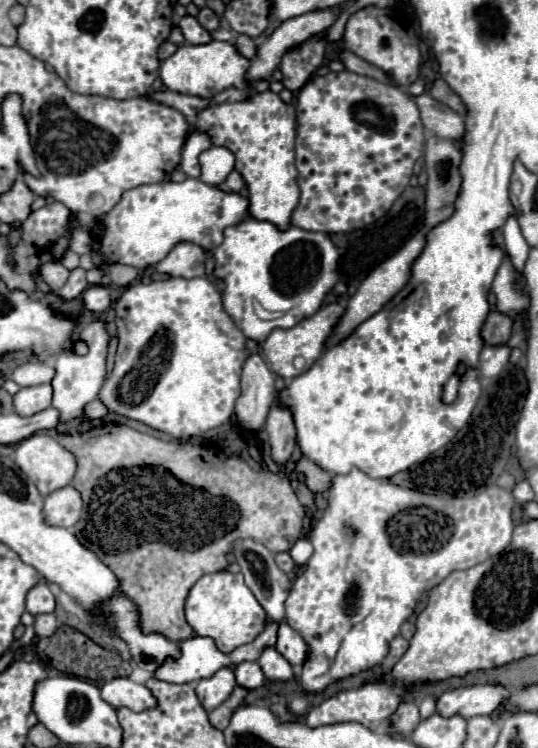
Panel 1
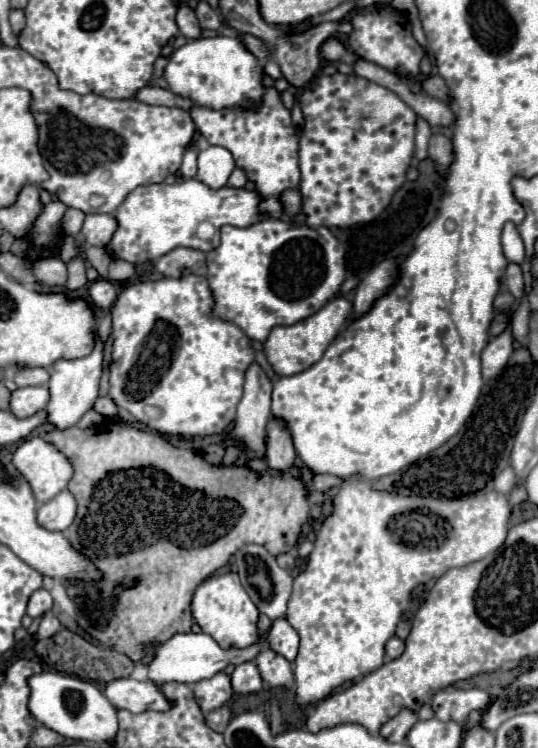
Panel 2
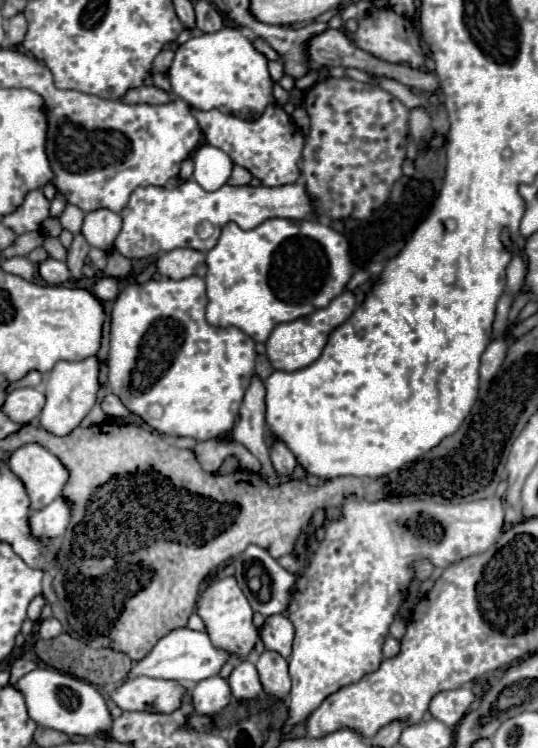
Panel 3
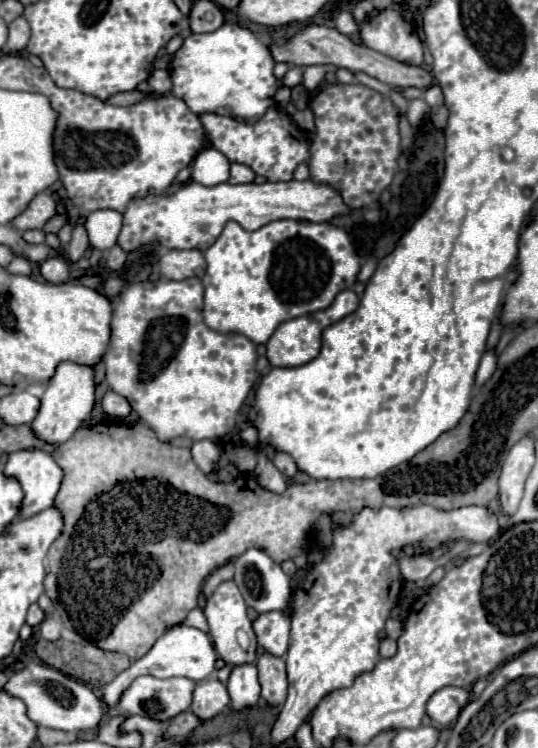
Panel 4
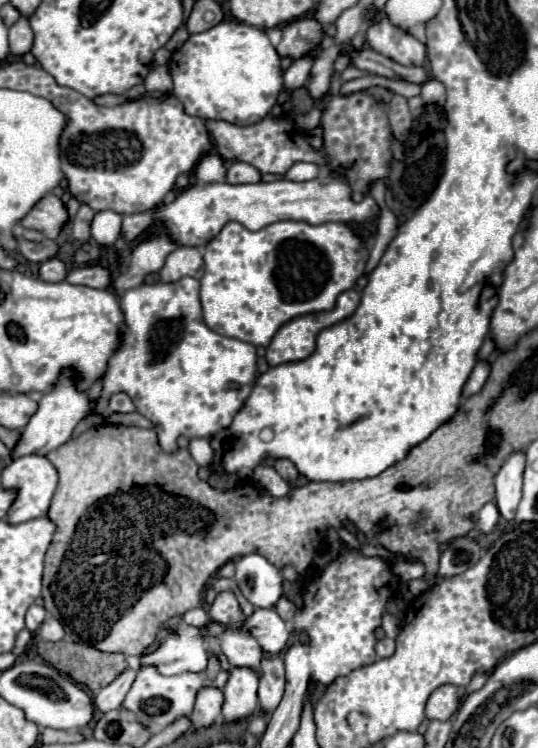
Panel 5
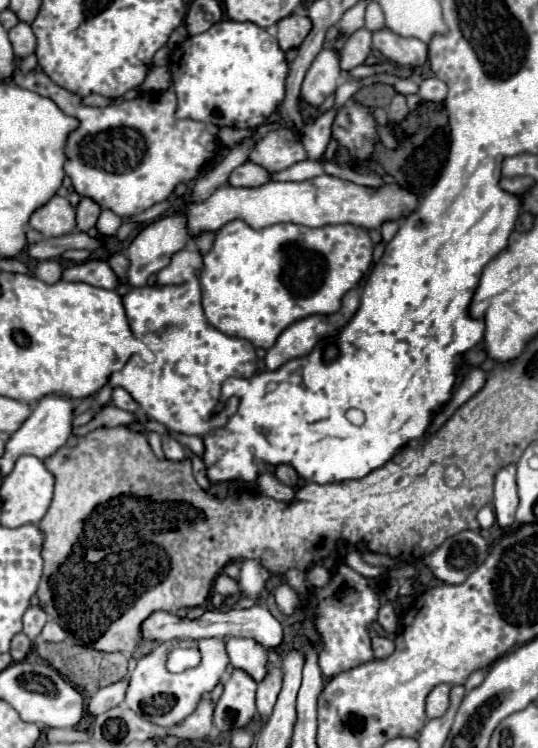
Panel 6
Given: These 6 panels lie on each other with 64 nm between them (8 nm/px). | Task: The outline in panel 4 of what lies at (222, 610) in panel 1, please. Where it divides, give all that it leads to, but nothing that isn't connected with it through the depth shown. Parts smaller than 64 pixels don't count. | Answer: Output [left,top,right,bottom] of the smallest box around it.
[204,582,256,666]

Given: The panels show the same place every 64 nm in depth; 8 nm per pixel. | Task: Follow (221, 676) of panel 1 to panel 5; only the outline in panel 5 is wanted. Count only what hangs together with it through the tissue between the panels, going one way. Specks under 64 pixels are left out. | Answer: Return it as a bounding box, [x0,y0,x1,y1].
[190,686,222,728]

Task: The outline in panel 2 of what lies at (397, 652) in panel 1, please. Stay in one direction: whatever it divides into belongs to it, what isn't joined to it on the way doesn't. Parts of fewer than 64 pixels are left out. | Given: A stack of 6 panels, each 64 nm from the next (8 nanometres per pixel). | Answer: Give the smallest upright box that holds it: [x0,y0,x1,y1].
[386,636,404,658]

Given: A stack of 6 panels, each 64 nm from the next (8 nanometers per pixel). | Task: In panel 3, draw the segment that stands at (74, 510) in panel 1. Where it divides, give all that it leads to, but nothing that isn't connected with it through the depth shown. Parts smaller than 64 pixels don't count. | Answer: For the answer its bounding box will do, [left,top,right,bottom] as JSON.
[30,498,70,540]

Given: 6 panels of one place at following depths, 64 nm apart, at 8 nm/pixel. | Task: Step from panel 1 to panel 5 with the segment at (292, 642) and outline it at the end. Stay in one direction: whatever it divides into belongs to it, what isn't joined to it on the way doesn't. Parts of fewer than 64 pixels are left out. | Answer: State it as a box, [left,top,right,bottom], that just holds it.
[244,608,290,654]

